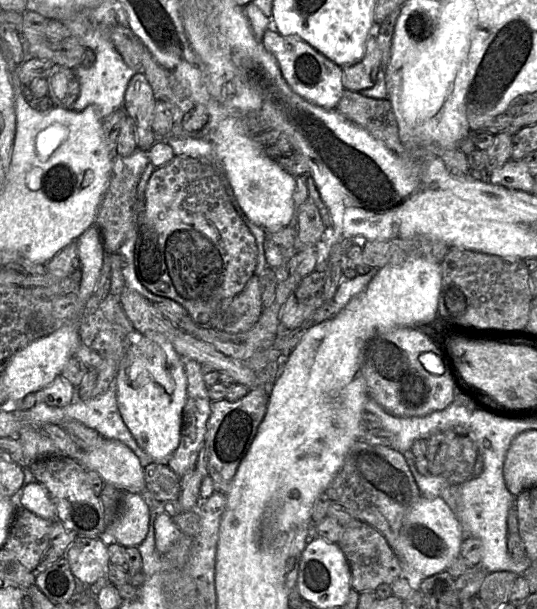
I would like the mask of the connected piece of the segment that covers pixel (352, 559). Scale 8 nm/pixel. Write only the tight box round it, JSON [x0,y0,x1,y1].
[336,520,402,593]

